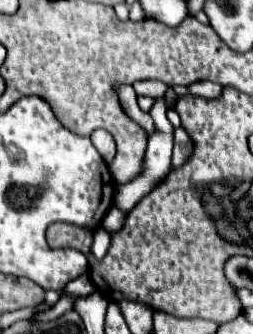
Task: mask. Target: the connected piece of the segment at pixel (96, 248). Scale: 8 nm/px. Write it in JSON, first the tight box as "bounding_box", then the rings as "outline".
{"bounding_box":[91,228,110,260],"outline":[[[103,228],[97,229],[94,234],[95,239],[91,246],[91,252],[96,259],[101,260],[108,251],[110,235]]]}

